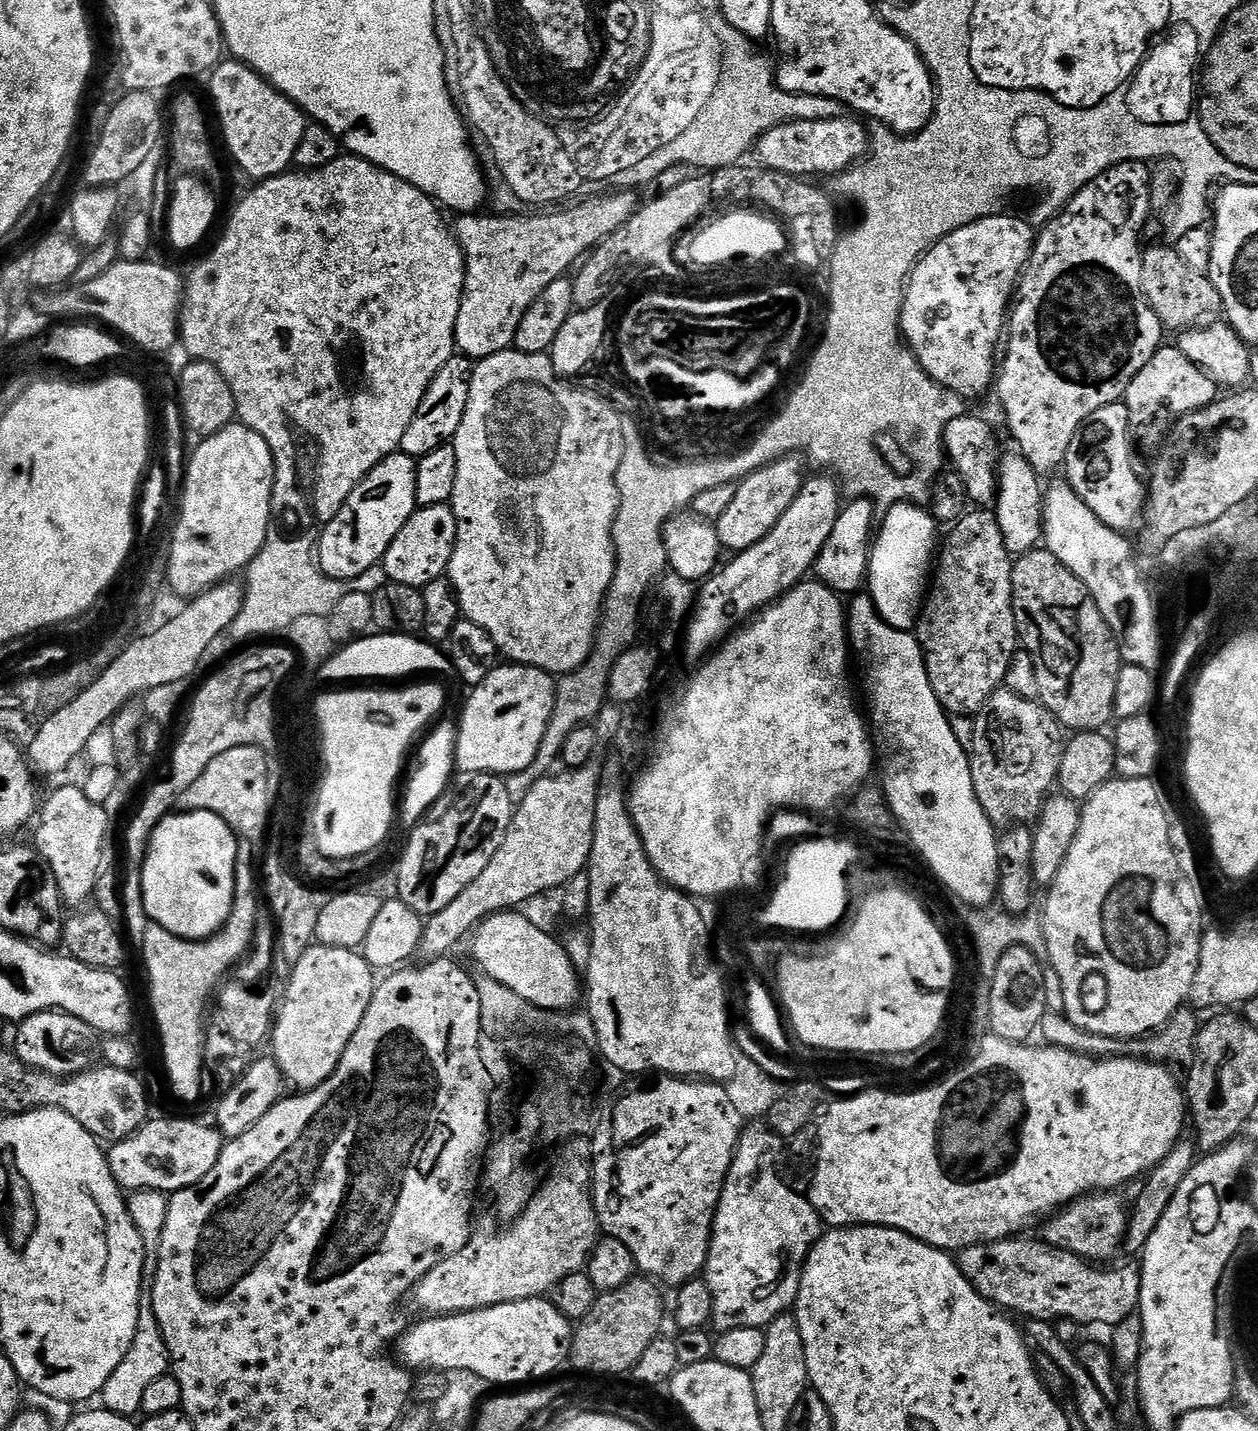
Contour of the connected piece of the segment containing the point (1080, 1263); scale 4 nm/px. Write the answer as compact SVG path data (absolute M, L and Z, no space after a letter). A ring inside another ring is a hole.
M1028 1238L995 1240L989 1244L975 1244L969 1248L961 1248L958 1253L960 1273L972 1283L978 1294L982 1294L982 1298L992 1301L1001 1310L1007 1310L1009 1313L1017 1312L1012 1314L1020 1318L1053 1322L1073 1320L1078 1326L1084 1324L1115 1326L1137 1315L1142 1286L1139 1267L1116 1268L1113 1272L1103 1272L1100 1269L1103 1267L1093 1266L1081 1256L1055 1248L1053 1244L1046 1244L1043 1239L1024 1239Z

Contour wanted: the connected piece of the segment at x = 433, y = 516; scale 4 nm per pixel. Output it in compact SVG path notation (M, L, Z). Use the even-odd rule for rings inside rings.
M447 503L417 507L412 517L398 530L398 538L390 542L382 561L384 575L393 584L424 589L428 583L447 573L456 545L456 519Z

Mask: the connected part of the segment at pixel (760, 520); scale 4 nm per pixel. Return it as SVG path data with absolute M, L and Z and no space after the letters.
M793 454L784 456L780 460L775 460L772 464L767 464L757 472L752 472L745 476L743 480L736 484L736 493L730 502L729 508L722 514L722 518L714 521L714 527L718 538L720 539L719 547L727 550L729 553L744 552L750 546L762 542L774 526L790 510L790 502L798 498L801 488L804 487L806 473L805 465L800 465L801 457Z

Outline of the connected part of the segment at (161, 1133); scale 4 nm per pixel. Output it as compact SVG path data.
M149 1119L132 1136L117 1140L107 1149L108 1165L121 1189L129 1193L143 1188L171 1194L194 1186L218 1162L222 1137L215 1127L207 1128L196 1120Z

